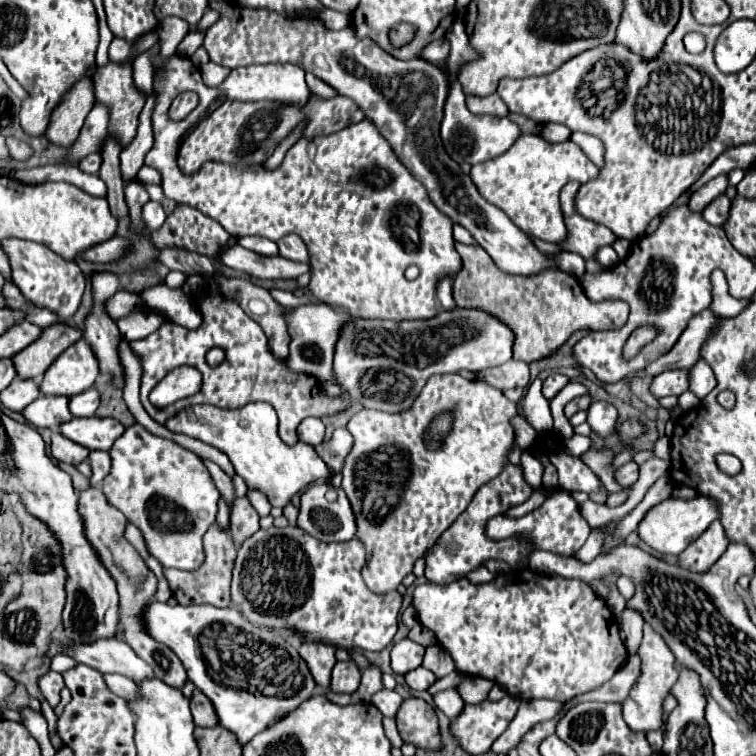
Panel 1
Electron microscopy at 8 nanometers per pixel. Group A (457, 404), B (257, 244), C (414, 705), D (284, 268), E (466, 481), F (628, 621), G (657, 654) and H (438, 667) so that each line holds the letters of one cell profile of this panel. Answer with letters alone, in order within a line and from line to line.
A E
B
C
D
F
G
H

